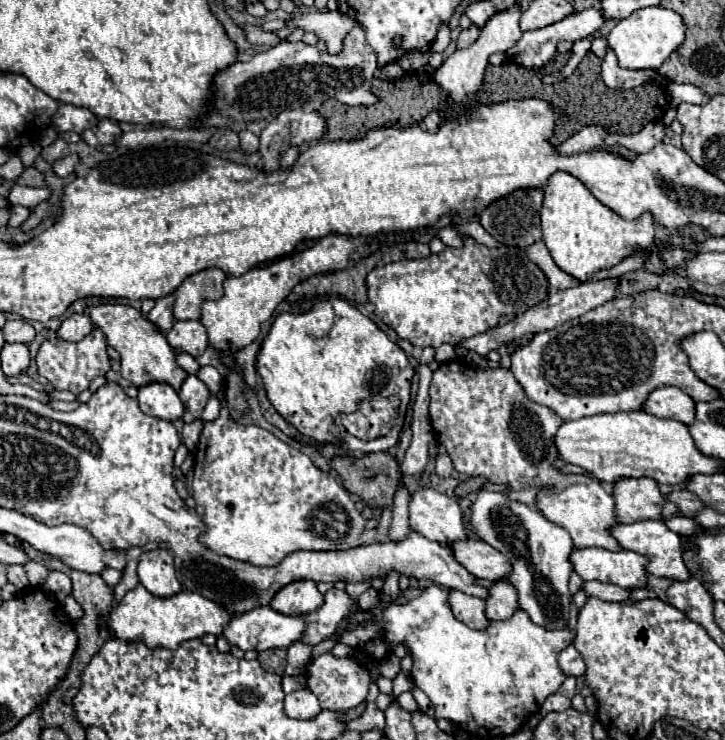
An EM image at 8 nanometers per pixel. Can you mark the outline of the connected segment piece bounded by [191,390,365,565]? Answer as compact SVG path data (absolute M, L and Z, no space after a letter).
M220 390L216 396L221 403L221 415L219 419L205 423L193 467L195 475L191 489L197 503L195 511L207 527L205 533L199 535L199 541L219 555L253 565L279 565L293 551L337 551L359 547L365 519L355 509L351 493L331 473L317 469L299 449L283 443L257 425L241 425L229 419L224 391Z

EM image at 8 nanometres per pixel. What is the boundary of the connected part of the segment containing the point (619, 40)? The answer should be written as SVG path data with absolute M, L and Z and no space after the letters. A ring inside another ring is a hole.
M645 7L621 19L607 35L607 45L615 51L619 67L623 69L659 69L661 63L683 43L683 19L665 7Z

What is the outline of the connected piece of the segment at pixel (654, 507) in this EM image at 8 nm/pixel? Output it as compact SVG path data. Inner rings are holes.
M621 479L613 489L619 523L637 523L643 519L661 519L665 497L655 479Z

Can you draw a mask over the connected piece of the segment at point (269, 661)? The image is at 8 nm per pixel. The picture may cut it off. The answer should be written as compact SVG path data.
M285 649L261 651L257 659L259 659L259 663L265 671L271 671L271 673L277 673L277 675L283 675L283 671L287 667L287 651Z

